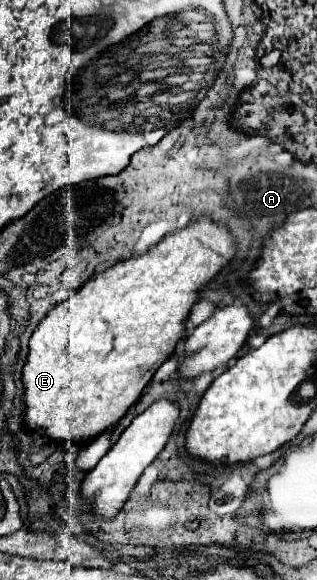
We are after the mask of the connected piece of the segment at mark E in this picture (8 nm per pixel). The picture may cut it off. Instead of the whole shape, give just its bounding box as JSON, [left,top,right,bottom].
[22,219,236,445]

